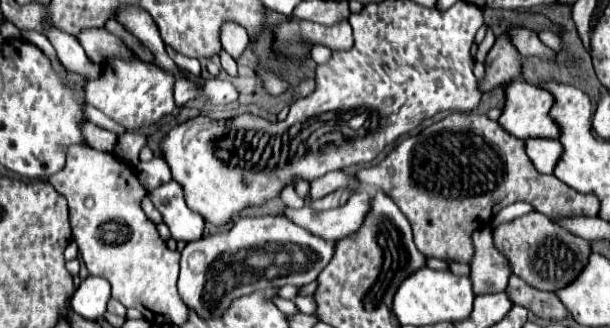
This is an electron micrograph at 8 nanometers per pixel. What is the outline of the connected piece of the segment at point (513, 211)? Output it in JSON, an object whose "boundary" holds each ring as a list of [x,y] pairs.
{"boundary":[[[517,202],[502,208],[492,219],[491,226],[499,225],[504,222],[509,222],[521,215],[527,214],[534,210],[532,205],[525,202]]]}

